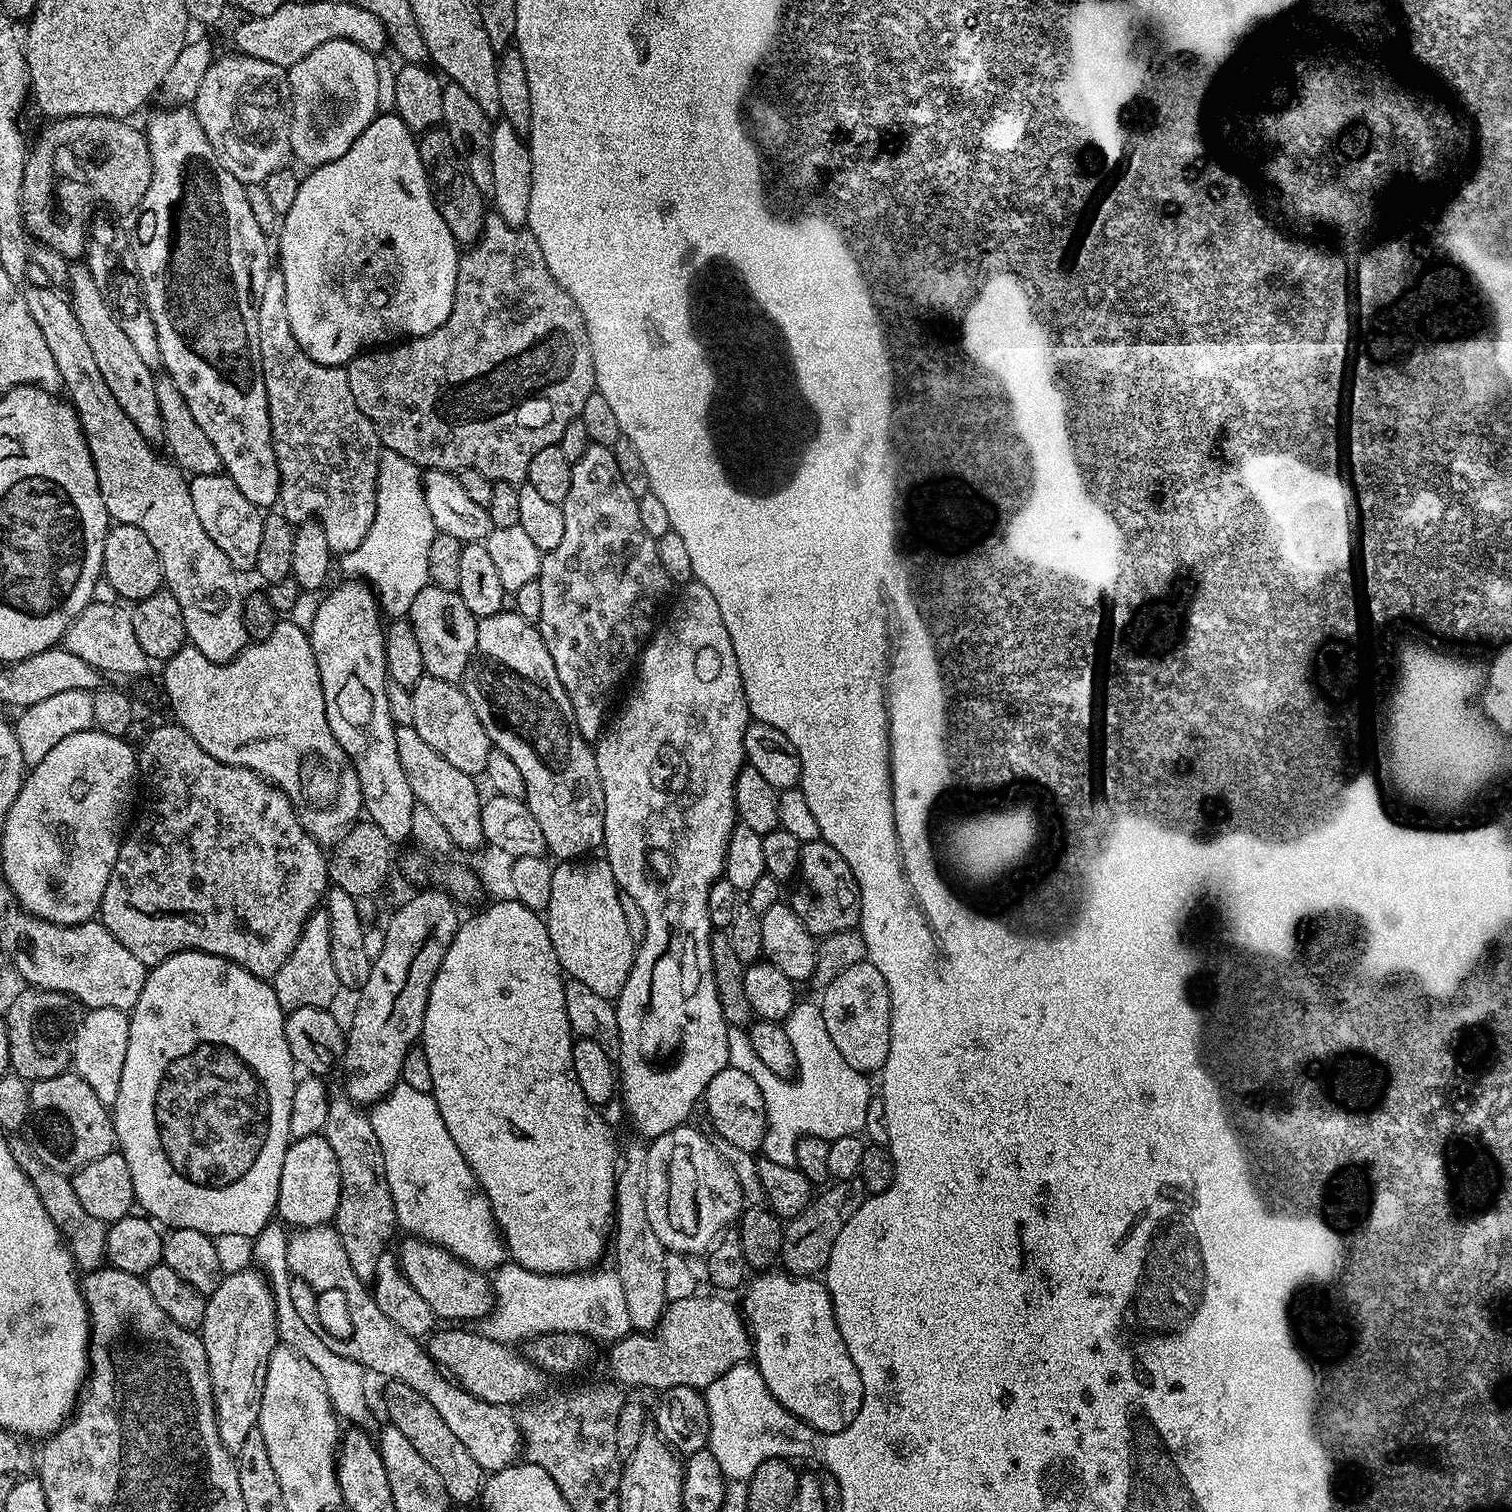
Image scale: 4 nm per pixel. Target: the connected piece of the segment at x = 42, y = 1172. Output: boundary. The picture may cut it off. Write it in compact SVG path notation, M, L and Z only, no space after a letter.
M16 1134L8 1141L10 1150L18 1162L18 1166L30 1178L30 1182L38 1190L38 1198L42 1198L42 1206L46 1214L50 1214L50 1222L60 1232L60 1237L68 1246L68 1251L72 1253L72 1259L81 1273L87 1274L101 1267L105 1263L106 1257L106 1234L108 1225L103 1220L94 1218L94 1214L89 1214L82 1207L82 1202L78 1202L78 1194L74 1194L74 1186L71 1179L65 1173L58 1170L50 1170L42 1162L42 1158L36 1156L36 1149L27 1139L23 1140L23 1135Z

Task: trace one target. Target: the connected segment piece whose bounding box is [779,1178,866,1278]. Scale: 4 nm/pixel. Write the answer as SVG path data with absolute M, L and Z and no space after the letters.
M861 1179L836 1180L829 1183L793 1220L784 1224L784 1237L779 1263L784 1264L783 1271L795 1278L798 1276L815 1277L823 1273L828 1265L830 1250L834 1250L834 1238L842 1234L842 1226L854 1218L854 1214L866 1199Z

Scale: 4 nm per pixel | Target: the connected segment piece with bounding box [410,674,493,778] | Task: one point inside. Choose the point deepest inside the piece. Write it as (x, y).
(442, 713)

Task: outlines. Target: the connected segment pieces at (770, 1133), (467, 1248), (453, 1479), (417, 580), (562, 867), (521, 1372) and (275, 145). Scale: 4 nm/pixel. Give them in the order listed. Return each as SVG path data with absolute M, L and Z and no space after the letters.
M801 999L792 1008L792 1013L788 1015L788 1019L783 1021L786 1034L790 1038L790 1043L794 1045L794 1054L796 1055L796 1075L791 1082L768 1082L772 1084L766 1084L766 1082L760 1084L760 1093L764 1099L764 1105L766 1106L766 1134L764 1135L764 1146L762 1149L763 1159L770 1162L778 1162L778 1166L790 1166L796 1167L796 1144L804 1136L817 1136L826 1141L834 1141L843 1136L854 1136L865 1131L864 1123L866 1122L867 1107L874 1097L874 1091L872 1091L872 1084L867 1075L858 1070L854 1070L854 1066L850 1066L850 1062L846 1062L846 1058L842 1058L841 1052L838 1050L838 1046L834 1046L833 1040L830 1038L830 1030L826 1030L826 1018L824 1017L823 1007L819 1003L811 1004L810 1001Z
M404 1083L396 1084L382 1100L371 1105L370 1115L374 1134L378 1134L378 1142L382 1146L386 1182L394 1198L397 1225L401 1229L405 1228L405 1233L442 1246L479 1272L487 1273L503 1264L506 1260L506 1249L500 1229L496 1226L496 1219L492 1216L490 1202L486 1194L480 1191L480 1184L470 1170L466 1158L462 1158L462 1150L454 1146L454 1138L450 1138L450 1130L446 1130L446 1122L442 1122L442 1114L432 1093L422 1093Z
M390 1380L383 1386L384 1408L388 1411L387 1423L402 1430L402 1434L406 1434L406 1439L413 1444L414 1450L418 1450L418 1454L422 1454L422 1458L426 1458L426 1462L430 1462L430 1466L438 1470L438 1478L442 1478L446 1486L449 1501L453 1505L479 1501L482 1496L482 1469L467 1452L466 1446L462 1446L462 1441L454 1438L450 1426L446 1426L442 1418L438 1418L438 1410L434 1410L434 1406L430 1406L430 1402L426 1402L426 1398L418 1394L418 1390L410 1390L410 1386L402 1382Z
M381 451L374 522L362 544L339 557L338 568L345 572L345 577L363 578L371 585L385 617L407 617L414 598L429 587L428 555L436 534L434 518L426 510L421 469L402 458L402 454Z
M577 858L557 863L550 878L546 923L554 954L571 979L609 998L619 997L632 969L634 941L622 912L621 890L607 859Z
M448 1326L445 1332L433 1331L426 1347L437 1368L443 1368L457 1384L474 1394L474 1398L501 1406L519 1406L543 1397L546 1373L532 1363L527 1355L519 1356L515 1347L486 1338L478 1330L467 1332L464 1326Z
M231 55L213 59L202 86L198 86L194 111L222 166L245 186L263 184L274 170L289 167L293 159L290 122L287 118L272 120L292 107L288 73L262 58Z

